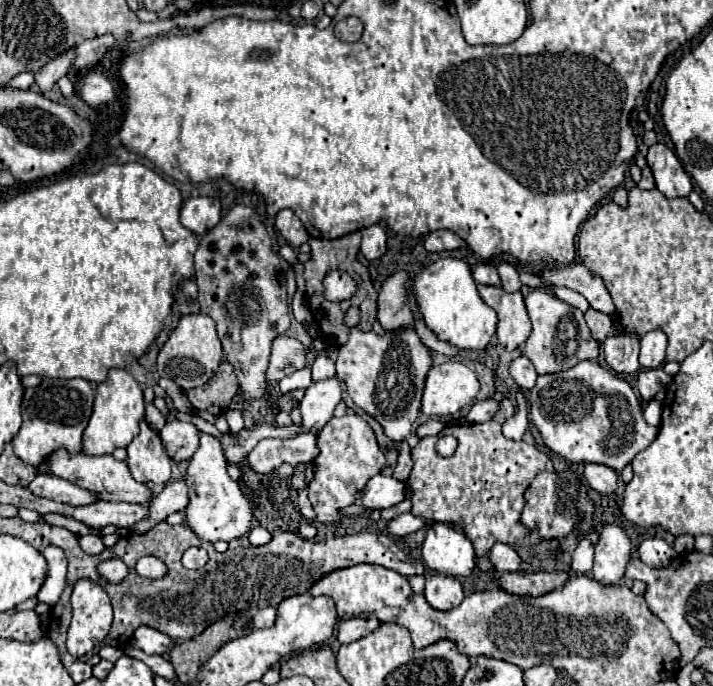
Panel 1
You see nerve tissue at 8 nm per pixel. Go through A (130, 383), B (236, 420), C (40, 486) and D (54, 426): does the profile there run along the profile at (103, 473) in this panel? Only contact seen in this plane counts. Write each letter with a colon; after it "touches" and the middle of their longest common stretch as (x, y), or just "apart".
A: touches (94, 455)
B: apart
C: touches (70, 482)
D: touches (55, 451)

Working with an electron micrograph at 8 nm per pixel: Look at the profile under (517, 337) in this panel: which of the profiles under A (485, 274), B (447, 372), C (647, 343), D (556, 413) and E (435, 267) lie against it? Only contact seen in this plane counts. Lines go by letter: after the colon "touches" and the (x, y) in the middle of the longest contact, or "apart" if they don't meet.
A: touches (489, 284)
B: apart
C: apart
D: apart
E: touches (490, 307)

